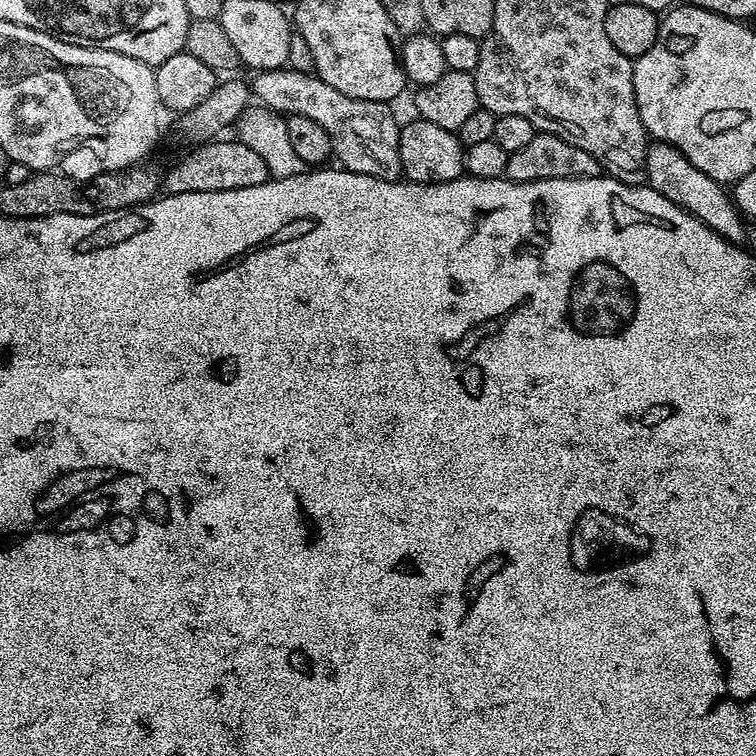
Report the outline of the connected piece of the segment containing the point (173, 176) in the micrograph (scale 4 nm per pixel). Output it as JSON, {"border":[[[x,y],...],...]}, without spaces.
{"border":[[[217,138],[207,144],[202,144],[191,149],[189,156],[178,161],[172,169],[163,175],[162,188],[169,196],[174,194],[194,194],[195,192],[217,192],[218,190],[242,190],[246,186],[262,186],[262,182],[270,179],[266,170],[266,162],[250,150],[250,146],[241,144],[239,139],[224,140],[228,138]]]}

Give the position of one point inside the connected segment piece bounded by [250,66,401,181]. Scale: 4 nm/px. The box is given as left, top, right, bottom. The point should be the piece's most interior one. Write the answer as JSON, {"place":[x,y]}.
{"place":[364,135]}

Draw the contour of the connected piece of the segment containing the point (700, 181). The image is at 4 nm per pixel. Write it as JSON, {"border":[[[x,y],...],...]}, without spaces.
{"border":[[[659,142],[649,143],[644,175],[647,187],[662,194],[662,198],[670,198],[674,206],[698,218],[703,224],[710,226],[710,230],[714,230],[719,236],[729,240],[731,244],[743,245],[745,243],[745,221],[733,197],[729,193],[728,196],[724,193],[727,192],[725,185],[710,178],[710,174],[702,174],[702,170],[698,170],[698,166],[694,166],[694,162],[687,160],[677,148]]]}

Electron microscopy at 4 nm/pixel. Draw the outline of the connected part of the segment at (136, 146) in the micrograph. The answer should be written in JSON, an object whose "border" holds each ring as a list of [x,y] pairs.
{"border":[[[92,48],[92,64],[110,68],[110,82],[104,82],[104,88],[108,84],[114,94],[110,94],[106,106],[100,108],[100,120],[94,120],[112,122],[112,150],[108,152],[110,166],[123,170],[147,161],[144,159],[155,150],[160,140],[160,119],[166,115],[164,100],[160,97],[161,85],[156,80],[153,65],[101,48]]]}

